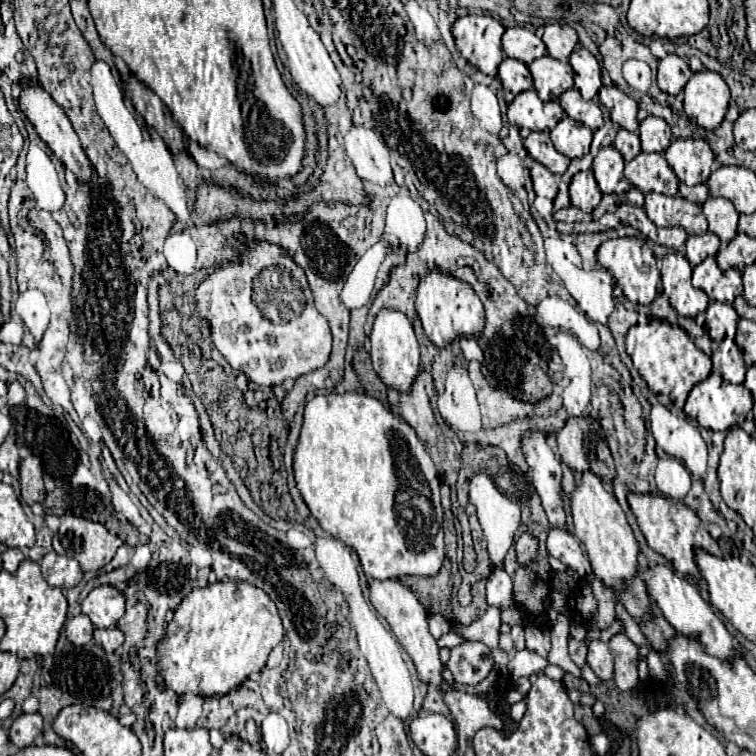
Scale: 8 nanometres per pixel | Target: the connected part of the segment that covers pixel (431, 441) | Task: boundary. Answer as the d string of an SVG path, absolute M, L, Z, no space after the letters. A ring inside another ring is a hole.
M420 366L420 374L416 376L414 384L410 386L410 390L406 392L400 392L400 390L390 390L388 392L388 402L390 402L390 408L394 414L398 414L400 418L404 418L418 434L418 438L424 442L428 454L432 456L436 468L438 468L438 474L442 478L442 482L446 482L452 490L452 506L454 510L458 508L458 500L456 500L456 478L458 478L458 470L460 470L460 450L462 450L462 442L458 440L458 436L444 424L442 416L438 414L436 406L434 406L434 382L432 382L432 376L426 372L426 368Z

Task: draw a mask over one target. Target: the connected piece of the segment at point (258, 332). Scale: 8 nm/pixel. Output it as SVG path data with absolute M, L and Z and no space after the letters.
M240 234L238 238L230 238L228 244L236 246L236 240L244 244L244 250L238 252L238 260L232 264L216 266L216 270L208 274L194 292L196 312L202 320L208 322L212 342L218 352L234 370L246 374L250 382L258 386L276 386L284 380L296 380L302 374L322 368L330 356L332 334L328 320L314 306L314 298L302 268L298 268L286 248L278 244L270 244L258 238L246 238L244 234Z

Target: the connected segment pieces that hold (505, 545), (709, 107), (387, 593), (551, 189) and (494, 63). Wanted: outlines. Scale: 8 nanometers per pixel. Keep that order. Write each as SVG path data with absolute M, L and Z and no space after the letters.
M484 472L474 474L472 480L470 480L470 502L476 506L478 520L482 524L482 530L484 530L484 536L486 536L486 542L488 542L488 554L490 554L492 564L502 566L504 556L506 556L508 548L512 546L514 534L516 534L518 526L520 526L520 508L506 494L502 494L496 488L494 480Z
M702 70L692 74L684 88L686 116L706 130L714 130L724 120L728 110L730 90L718 72Z
M398 578L374 580L374 582L368 584L368 598L370 598L372 606L376 608L376 612L386 618L392 632L400 640L402 648L414 660L420 680L426 682L426 684L440 686L440 682L442 682L442 676L440 676L442 664L440 664L440 658L438 658L438 644L432 638L432 634L428 632L428 622L426 622L428 614L422 608L422 604L418 604L418 598L414 596L414 592L410 592L410 588L406 588L406 584L402 584Z
M534 164L530 170L530 176L534 182L536 196L544 196L544 198L554 200L554 196L558 194L558 178L542 164Z
M490 14L460 16L452 24L452 36L458 52L488 76L496 76L498 64L504 60L502 34L502 22Z

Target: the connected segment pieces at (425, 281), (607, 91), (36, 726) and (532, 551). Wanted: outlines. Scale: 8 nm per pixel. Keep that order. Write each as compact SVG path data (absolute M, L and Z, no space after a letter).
M434 266L420 278L416 288L416 310L422 320L426 336L436 346L446 346L460 336L476 336L484 328L484 308L476 292L470 288L468 282L456 278L450 272Z
M602 86L598 92L598 102L610 112L610 118L614 124L618 124L624 130L636 132L638 130L638 104L624 94L616 86Z
M20 714L10 728L10 742L16 748L26 748L36 742L42 734L42 716L36 714Z
M522 534L516 542L516 552L518 552L518 560L528 564L534 556L536 556L536 548L538 548L538 542L534 540L534 536L530 534Z

